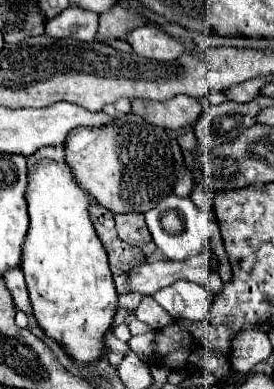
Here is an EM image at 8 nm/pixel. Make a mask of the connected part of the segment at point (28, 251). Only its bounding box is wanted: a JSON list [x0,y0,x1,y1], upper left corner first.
[20,158,118,364]

